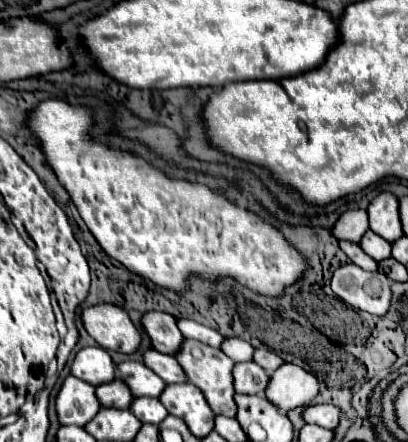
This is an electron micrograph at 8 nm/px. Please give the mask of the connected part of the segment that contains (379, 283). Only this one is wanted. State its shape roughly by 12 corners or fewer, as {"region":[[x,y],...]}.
{"region":[[341,266],[331,290],[355,310],[383,316],[391,288],[381,272]]}

